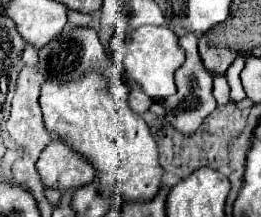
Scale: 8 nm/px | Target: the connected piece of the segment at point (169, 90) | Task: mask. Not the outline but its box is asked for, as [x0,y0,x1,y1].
[108,26,184,100]

